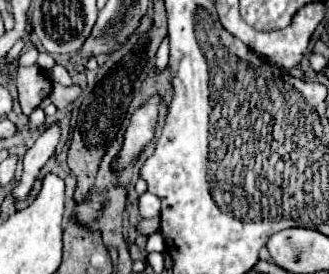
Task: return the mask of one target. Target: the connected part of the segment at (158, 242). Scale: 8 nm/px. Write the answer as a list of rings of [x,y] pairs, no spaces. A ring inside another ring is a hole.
[[[160,231],[150,235],[146,242],[147,253],[152,253],[154,251],[164,251],[166,249],[166,242],[164,236]]]

